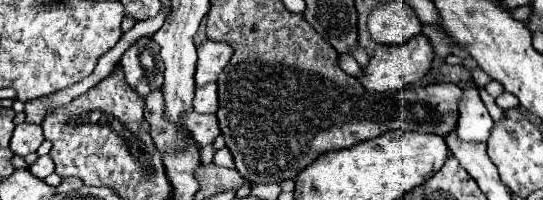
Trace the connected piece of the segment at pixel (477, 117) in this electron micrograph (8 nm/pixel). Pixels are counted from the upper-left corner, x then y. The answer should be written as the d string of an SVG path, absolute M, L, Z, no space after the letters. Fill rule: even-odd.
M470 87L464 91L464 97L460 101L460 119L456 133L462 141L468 143L486 143L492 133L492 117L488 109L484 107L478 89Z

